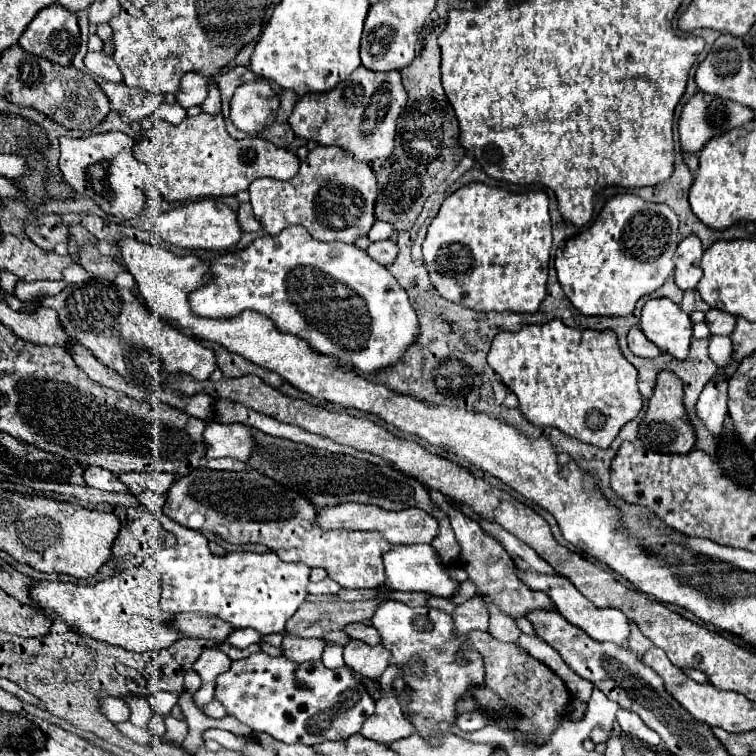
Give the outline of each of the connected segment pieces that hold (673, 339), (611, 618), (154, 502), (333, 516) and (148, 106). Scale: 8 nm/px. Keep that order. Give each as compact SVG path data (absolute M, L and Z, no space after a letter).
M652 298L642 306L640 328L662 352L686 358L692 340L692 322L686 312L668 298Z
M518 572L520 578L532 588L532 590L540 590L544 594L548 594L552 598L552 602L556 604L556 610L574 626L582 628L590 638L594 638L596 642L614 642L618 646L624 644L624 640L630 636L630 620L616 608L596 608L586 596L582 596L578 592L578 588L564 576L552 574L536 574L536 572Z
M144 492L136 496L160 524L170 530L178 542L172 548L156 552L152 558L144 560L148 570L158 570L162 574L162 598L158 602L164 612L200 612L212 614L228 622L232 628L254 628L260 634L284 632L286 622L304 604L306 587L310 582L311 569L304 564L284 562L274 552L226 552L214 556L208 548L208 540L186 526L178 526L162 512L162 500L166 496Z
M340 504L340 506L328 506L328 508L320 508L318 516L316 516L316 524L322 530L330 530L330 528L348 528L348 530L372 530L372 532L380 532L384 534L384 538L392 544L416 544L416 542L426 542L430 544L432 538L438 532L438 522L436 518L432 518L428 512L420 510L420 508L408 508L408 510L400 510L400 512L390 512L390 510L380 510L380 506L364 506L364 504Z
M102 82L100 84L104 94L110 100L112 110L116 110L124 122L140 122L142 118L154 114L162 100L168 104L176 102L174 94L148 94L146 90L132 90L130 86L114 84L114 82Z

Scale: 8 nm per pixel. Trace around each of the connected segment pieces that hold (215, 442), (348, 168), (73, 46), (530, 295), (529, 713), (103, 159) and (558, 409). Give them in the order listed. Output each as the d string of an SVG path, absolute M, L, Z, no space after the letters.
M208 422L204 428L206 460L210 458L236 458L246 462L252 452L252 434L248 426L224 426L220 422Z
M316 146L310 150L308 158L300 164L300 170L290 180L272 180L272 178L256 178L250 188L250 204L256 220L268 234L280 234L284 228L292 224L302 224L316 240L338 240L338 242L356 242L360 236L366 236L376 220L374 206L378 194L376 174L370 164L358 162L350 152L338 146Z
M60 4L46 6L18 42L26 52L68 66L80 44L78 18Z
M472 182L442 202L422 250L430 280L446 300L478 312L536 312L546 296L550 246L550 198L544 190L516 194Z
M474 630L464 640L466 646L476 650L484 658L484 684L472 686L468 694L480 706L480 712L488 716L492 724L518 730L524 738L534 742L544 742L550 738L552 730L566 718L572 702L572 694L558 674L554 674L546 664L532 658L518 644L504 644L492 638L488 632Z
M122 132L92 134L86 138L60 138L60 172L76 192L92 198L104 212L124 220L144 208L144 184L150 170L132 154L134 140Z
M556 318L542 326L524 326L520 332L500 332L488 352L488 364L518 396L524 418L528 418L534 426L558 428L564 434L598 448L608 448L620 428L642 408L638 370L622 356L616 334L606 330L576 330L564 326L564 322Z

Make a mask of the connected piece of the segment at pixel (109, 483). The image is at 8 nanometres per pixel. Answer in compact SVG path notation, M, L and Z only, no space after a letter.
M88 466L88 468L84 470L84 480L86 480L88 486L100 488L100 490L110 490L110 492L128 492L112 472L102 470L102 468L98 468L98 466Z

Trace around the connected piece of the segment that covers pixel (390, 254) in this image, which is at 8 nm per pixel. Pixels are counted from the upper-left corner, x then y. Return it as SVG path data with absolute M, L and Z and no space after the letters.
M382 240L382 242L372 242L366 250L376 262L390 266L392 260L396 260L398 254L398 244L394 240Z

